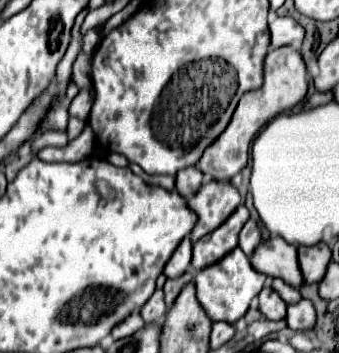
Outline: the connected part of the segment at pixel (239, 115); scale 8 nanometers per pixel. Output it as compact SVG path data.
M295 47L271 49L265 57L263 85L259 89L243 95L243 99L239 101L239 105L231 117L231 123L227 125L227 131L223 131L223 135L219 135L219 139L211 147L207 147L207 151L203 153L203 159L197 163L197 167L203 173L213 175L217 181L229 181L233 175L237 175L247 165L249 145L253 143L255 135L263 129L263 125L267 125L275 115L299 105L305 99L307 89L309 89L309 79L307 79L307 67L301 57L301 51Z

